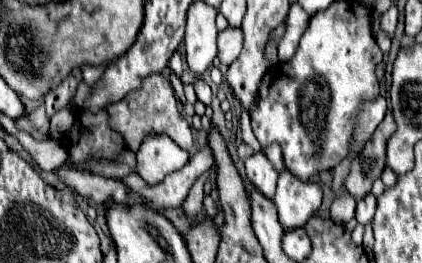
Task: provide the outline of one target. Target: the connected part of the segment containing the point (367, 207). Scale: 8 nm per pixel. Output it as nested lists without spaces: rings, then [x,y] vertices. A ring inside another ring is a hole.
[[[367,194],[365,198],[361,198],[359,202],[357,202],[357,212],[355,212],[355,218],[357,218],[357,222],[359,224],[369,224],[371,222],[371,218],[373,218],[373,214],[375,214],[375,196],[373,194]]]

